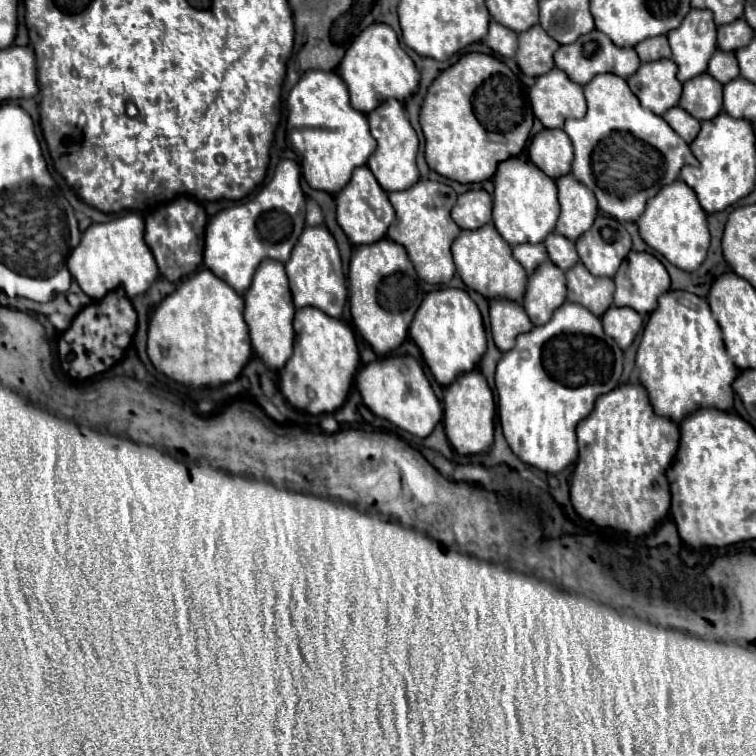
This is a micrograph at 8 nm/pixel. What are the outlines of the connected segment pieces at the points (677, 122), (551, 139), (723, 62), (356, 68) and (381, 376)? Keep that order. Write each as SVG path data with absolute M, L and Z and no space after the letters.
M674 106L670 108L664 116L662 116L670 126L672 130L676 130L688 144L696 138L698 130L700 130L700 120L696 120L694 116L690 116L686 110L682 110L680 106Z
M544 128L538 132L528 148L530 160L550 178L558 178L570 172L572 166L572 142L560 128Z
M718 48L708 62L708 74L714 76L720 84L738 78L738 60L734 60L734 52L726 52Z
M370 24L366 32L360 32L354 38L354 44L346 50L346 56L338 66L338 74L348 84L350 104L364 114L374 110L386 98L396 98L404 102L416 92L420 80L412 58L402 50L396 32L388 24Z
M398 354L382 360L374 360L356 376L356 386L362 394L364 404L380 418L392 422L394 426L408 430L418 438L426 438L438 420L442 418L442 406L420 366L420 362L410 354Z

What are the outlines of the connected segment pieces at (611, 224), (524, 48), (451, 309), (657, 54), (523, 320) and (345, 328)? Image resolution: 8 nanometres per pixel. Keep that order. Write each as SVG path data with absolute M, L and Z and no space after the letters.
M598 216L590 232L584 232L576 240L580 260L594 276L612 278L630 248L630 234L618 220L610 216Z
M540 24L528 28L518 34L518 52L516 62L520 70L528 76L542 76L554 68L554 52L558 50L558 42L550 38Z
M460 288L428 292L410 324L410 338L418 344L424 362L442 386L448 386L458 374L474 370L486 352L486 332L480 310L468 292Z
M654 36L654 38L646 38L642 42L638 42L636 52L640 56L642 62L652 62L652 60L660 60L660 58L670 58L670 46L666 36Z
M492 298L490 300L490 324L492 324L492 338L500 352L514 348L514 340L522 332L530 332L532 322L526 310L506 298Z
M306 306L296 310L294 330L294 354L280 372L282 394L292 406L310 414L338 410L347 400L353 379L361 366L352 328L346 322L332 318L314 306Z

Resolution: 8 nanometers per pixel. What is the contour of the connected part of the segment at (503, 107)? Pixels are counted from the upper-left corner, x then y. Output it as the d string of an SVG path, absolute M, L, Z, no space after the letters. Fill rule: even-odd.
M482 52L464 54L456 64L438 74L422 102L420 126L426 138L426 162L438 174L462 184L492 178L500 162L518 156L526 146L532 122L522 122L524 106L526 96L522 82L502 60ZM480 124L490 126L490 132Z

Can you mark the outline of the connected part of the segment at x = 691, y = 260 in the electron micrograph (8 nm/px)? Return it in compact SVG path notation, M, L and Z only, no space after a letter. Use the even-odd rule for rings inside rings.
M684 180L668 184L666 188L662 188L662 192L658 192L658 196L652 196L646 202L646 210L638 220L638 230L650 248L660 252L674 266L688 272L696 270L704 262L710 246L706 212L698 204L694 190Z

